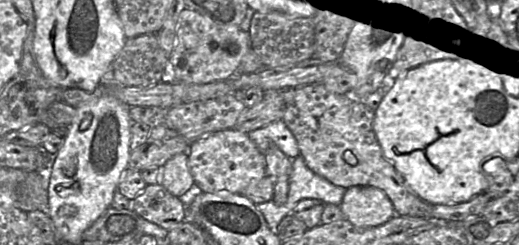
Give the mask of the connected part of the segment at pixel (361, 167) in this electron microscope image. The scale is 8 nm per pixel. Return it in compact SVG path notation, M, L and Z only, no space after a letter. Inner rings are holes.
M321 82L279 90L284 90L282 120L294 135L300 155L313 172L345 189L362 186L381 189L391 200L396 215L431 216L431 205L415 194L384 156L373 129L374 111L359 101L354 92L336 94Z

